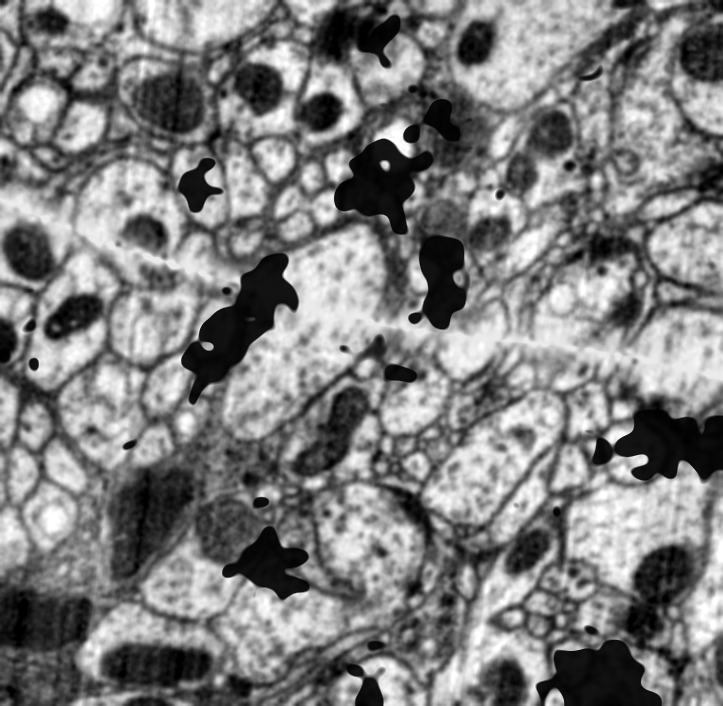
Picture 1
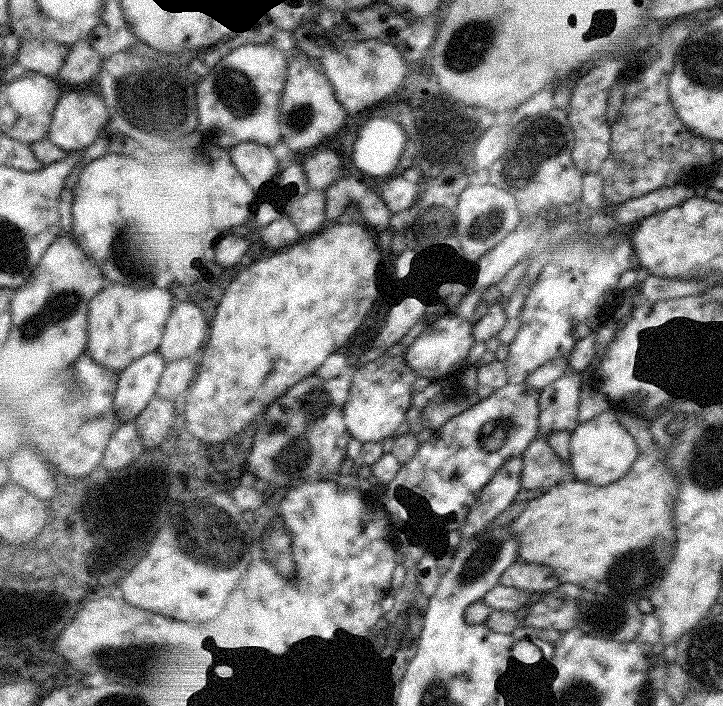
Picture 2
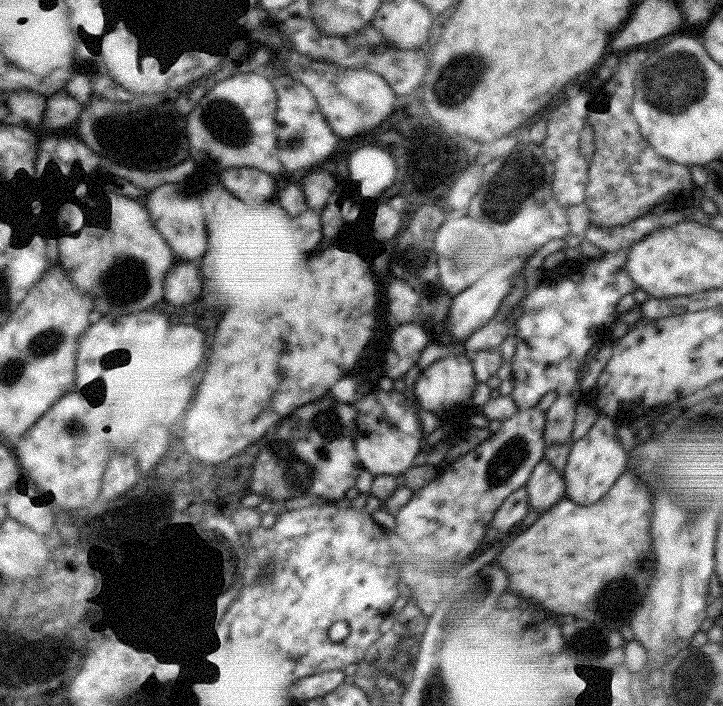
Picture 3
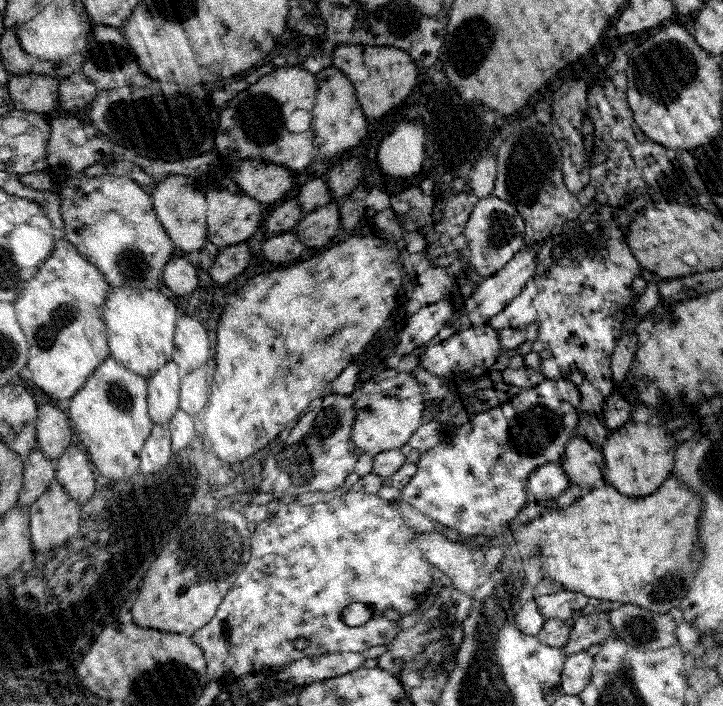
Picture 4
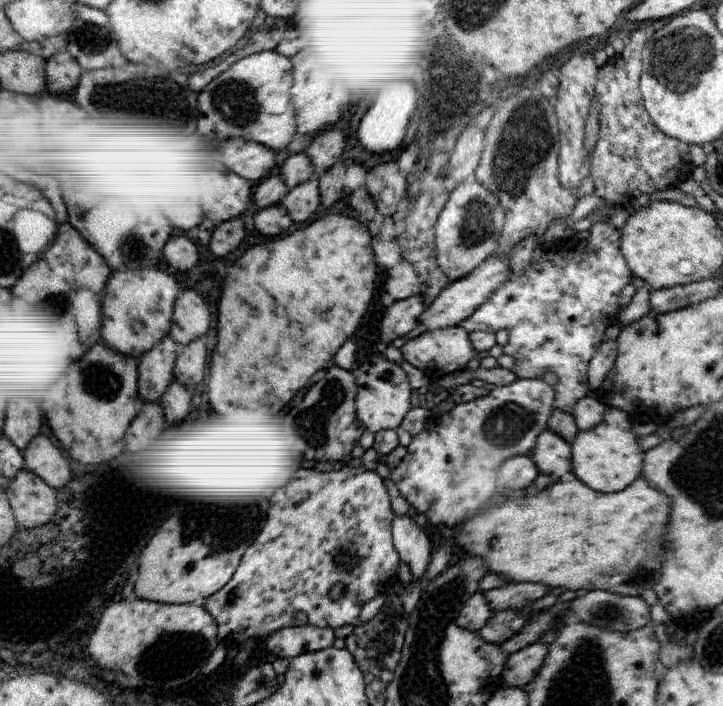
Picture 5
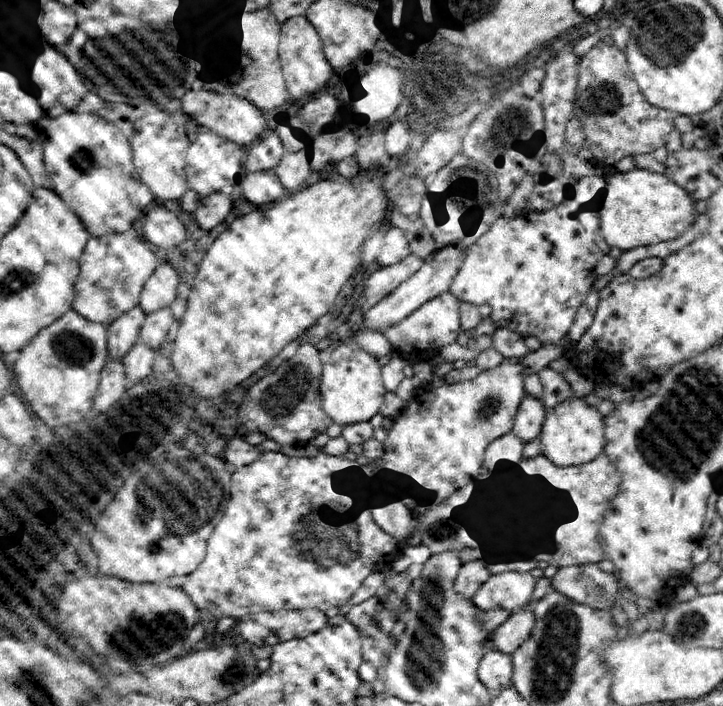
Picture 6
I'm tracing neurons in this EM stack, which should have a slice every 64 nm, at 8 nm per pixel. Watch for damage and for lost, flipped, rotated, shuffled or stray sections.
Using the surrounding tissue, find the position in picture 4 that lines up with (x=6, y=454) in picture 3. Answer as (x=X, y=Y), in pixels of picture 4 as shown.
(x=59, y=418)

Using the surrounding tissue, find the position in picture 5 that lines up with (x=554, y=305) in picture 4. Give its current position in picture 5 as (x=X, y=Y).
(x=530, y=312)

